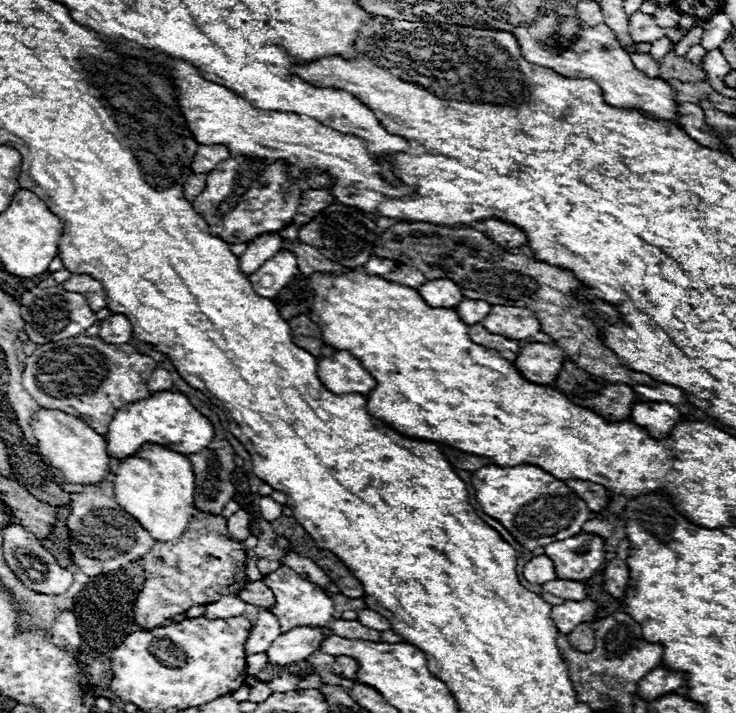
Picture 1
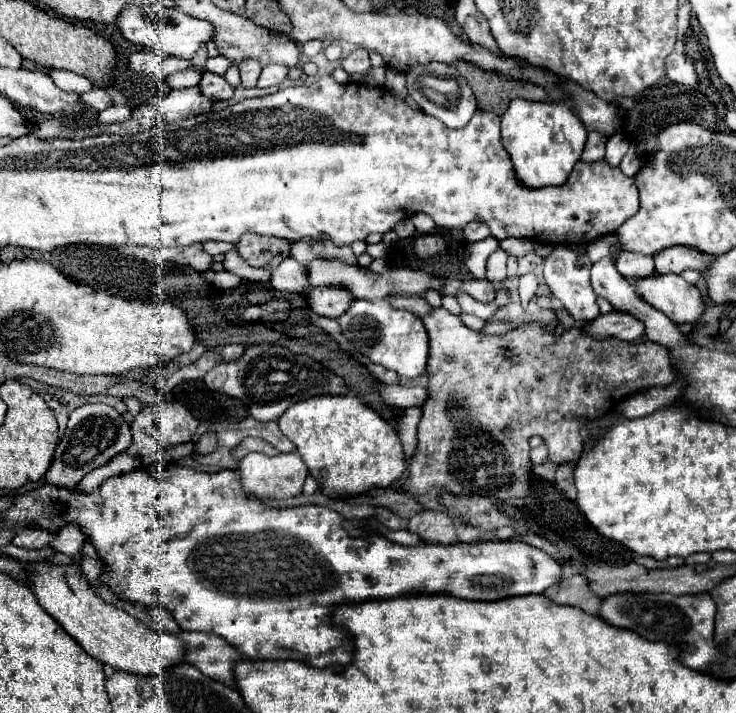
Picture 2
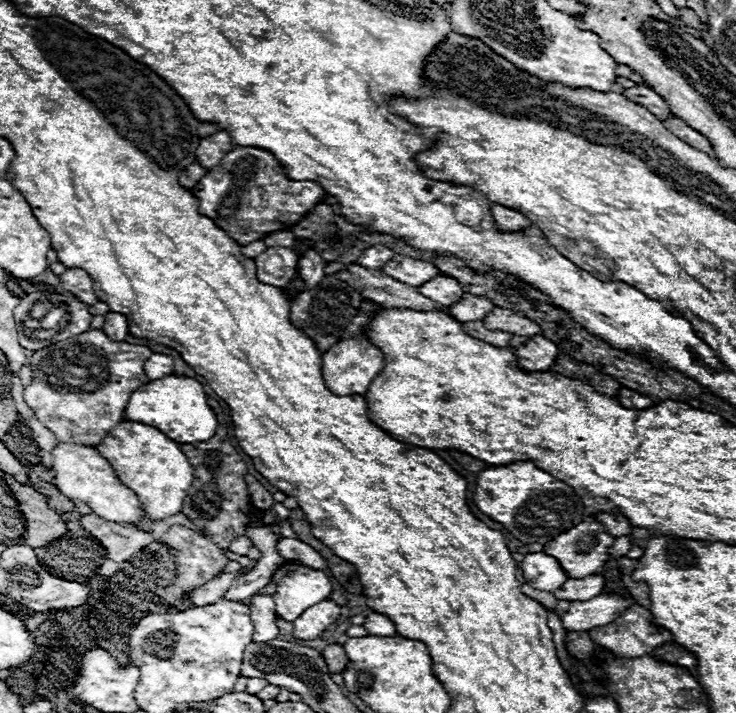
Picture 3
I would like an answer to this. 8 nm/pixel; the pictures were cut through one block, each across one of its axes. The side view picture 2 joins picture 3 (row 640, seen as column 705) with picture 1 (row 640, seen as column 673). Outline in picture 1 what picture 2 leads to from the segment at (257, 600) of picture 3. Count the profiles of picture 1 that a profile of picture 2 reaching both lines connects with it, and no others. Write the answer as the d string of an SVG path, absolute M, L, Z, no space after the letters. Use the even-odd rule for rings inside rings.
M264 610L258 614L256 622L254 622L254 628L250 630L250 640L246 640L246 656L248 654L260 654L260 652L266 652L268 646L282 634L280 630L280 624L278 624L278 618Z

